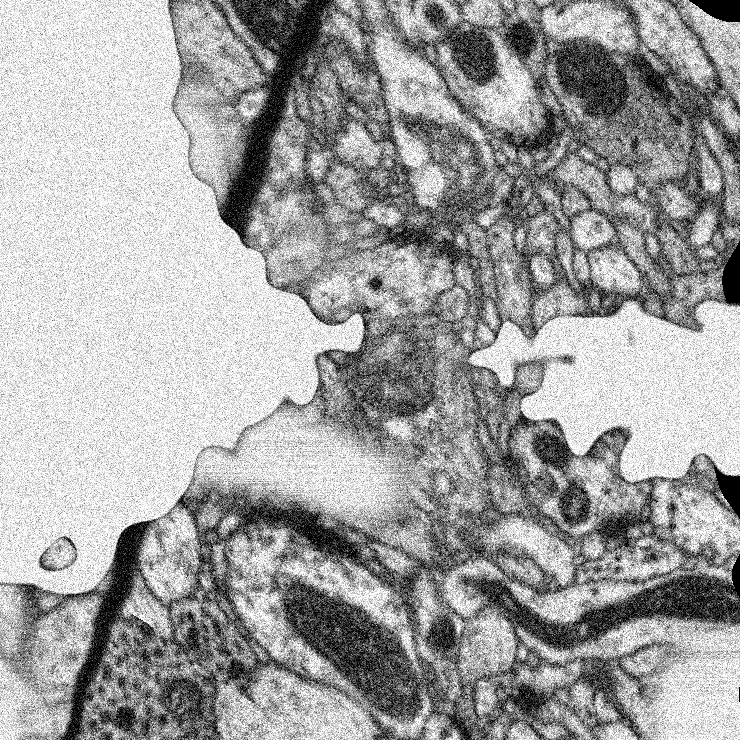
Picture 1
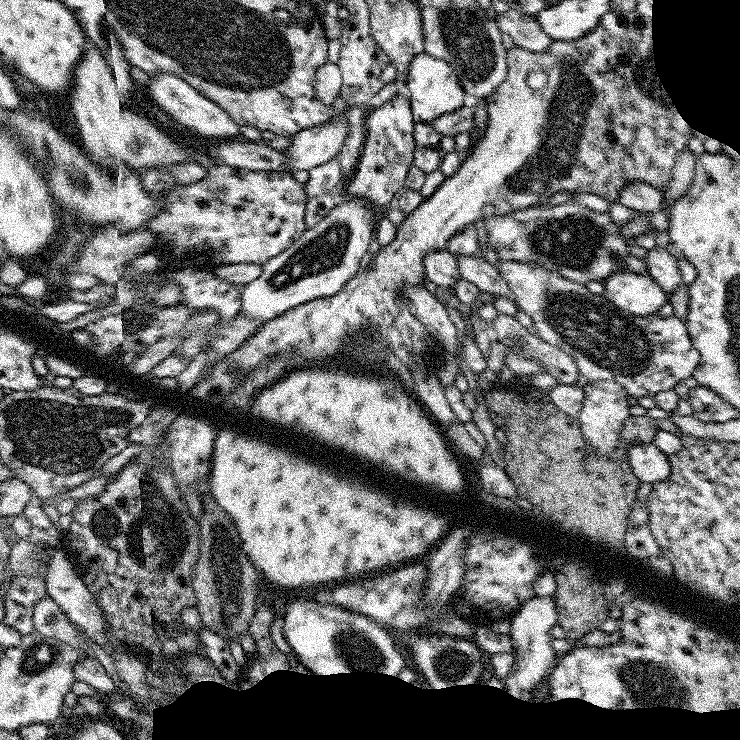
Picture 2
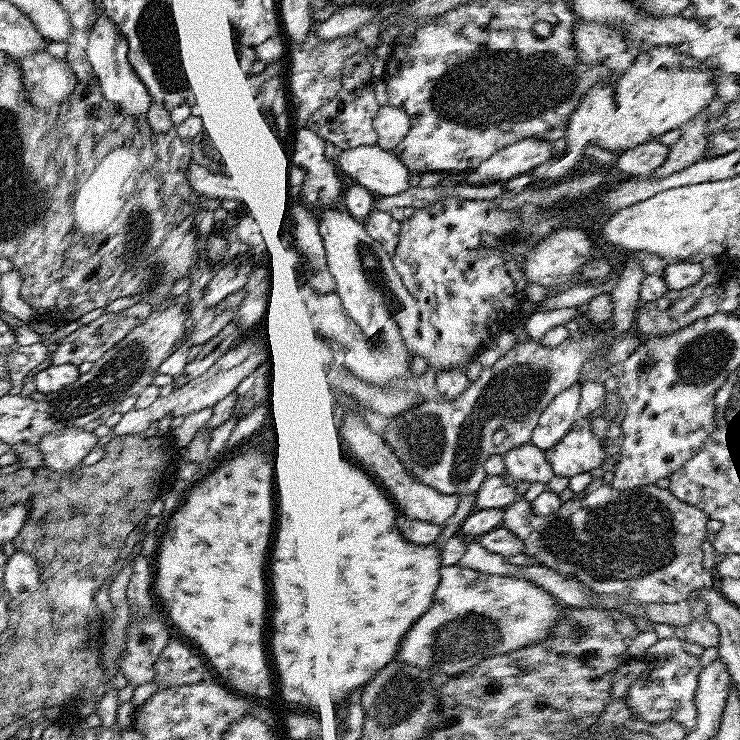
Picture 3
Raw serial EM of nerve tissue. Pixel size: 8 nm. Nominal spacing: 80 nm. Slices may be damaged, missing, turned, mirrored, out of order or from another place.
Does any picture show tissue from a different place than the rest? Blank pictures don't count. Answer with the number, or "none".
1

